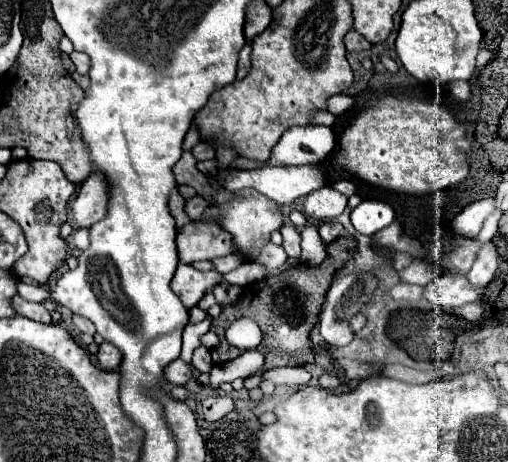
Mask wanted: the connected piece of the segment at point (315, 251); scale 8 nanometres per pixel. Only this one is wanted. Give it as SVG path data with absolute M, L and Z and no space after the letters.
M306 226L302 232L302 258L300 262L308 266L318 266L326 258L326 242L320 238L316 226Z

